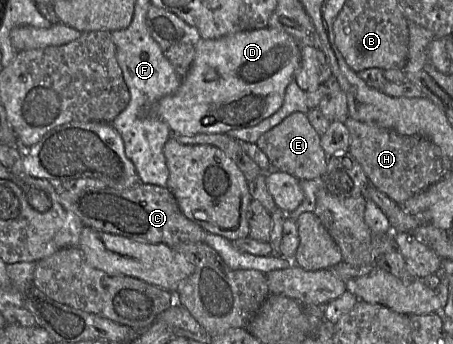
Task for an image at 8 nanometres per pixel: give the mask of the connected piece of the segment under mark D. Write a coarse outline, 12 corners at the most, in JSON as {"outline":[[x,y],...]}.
{"outline":[[272,27],[201,38],[146,108],[177,135],[280,109],[300,50]]}

